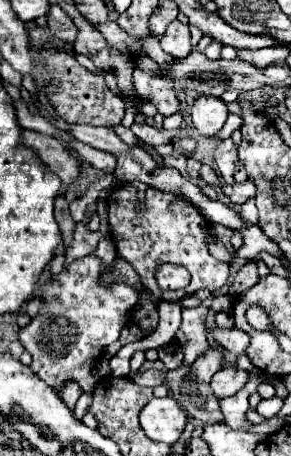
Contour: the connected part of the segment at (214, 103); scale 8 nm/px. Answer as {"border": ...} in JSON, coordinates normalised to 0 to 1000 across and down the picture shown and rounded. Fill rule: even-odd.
{"border":[[[677,211],[656,232],[663,276],[684,285],[684,294],[711,303],[732,303],[766,281],[780,254],[787,254],[780,228],[739,211]]]}

